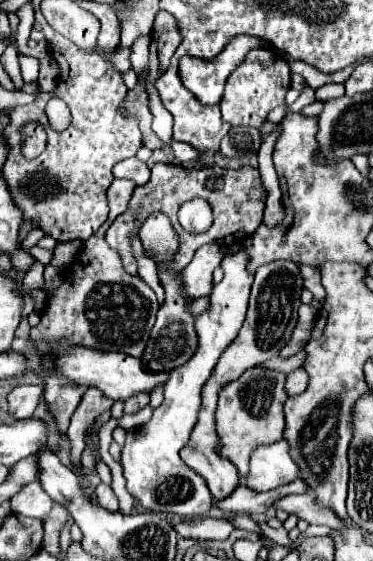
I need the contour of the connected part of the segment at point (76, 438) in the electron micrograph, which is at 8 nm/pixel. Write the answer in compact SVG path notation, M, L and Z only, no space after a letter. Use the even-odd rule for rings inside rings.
M88 389L76 409L76 413L72 415L72 423L68 427L68 439L70 439L70 445L72 445L72 451L70 451L70 461L72 465L82 473L82 451L84 451L84 431L86 427L98 417L102 415L104 411L108 411L112 407L114 401L110 401L110 397L106 397L102 391L98 389Z

